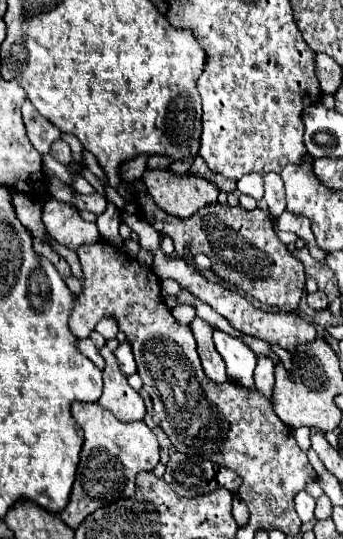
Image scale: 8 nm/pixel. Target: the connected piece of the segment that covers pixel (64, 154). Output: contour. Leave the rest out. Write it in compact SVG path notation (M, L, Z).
M60 139L60 141L56 141L56 143L52 145L50 155L52 155L54 159L58 159L62 165L68 165L68 163L70 163L70 159L72 159L72 153L70 153L68 143L64 143L62 139Z

